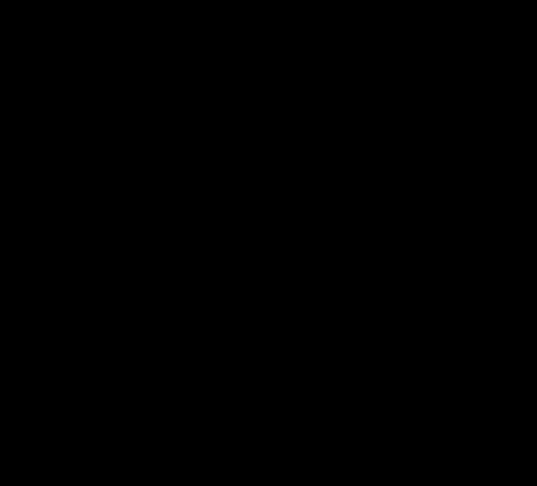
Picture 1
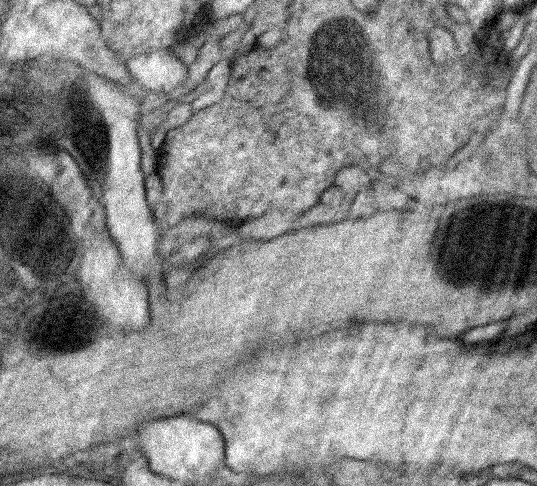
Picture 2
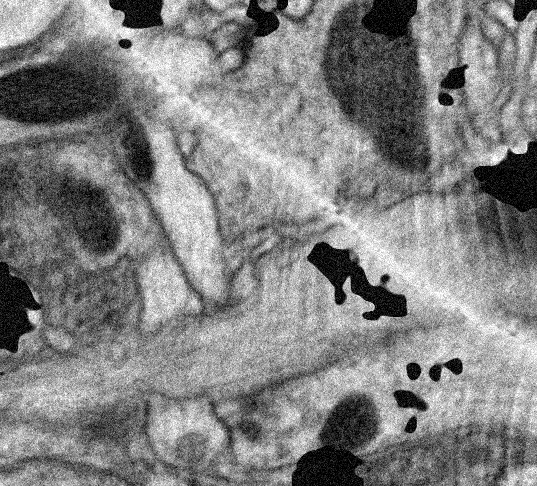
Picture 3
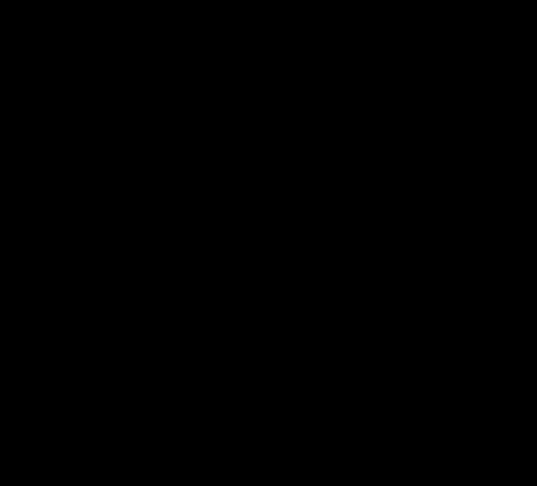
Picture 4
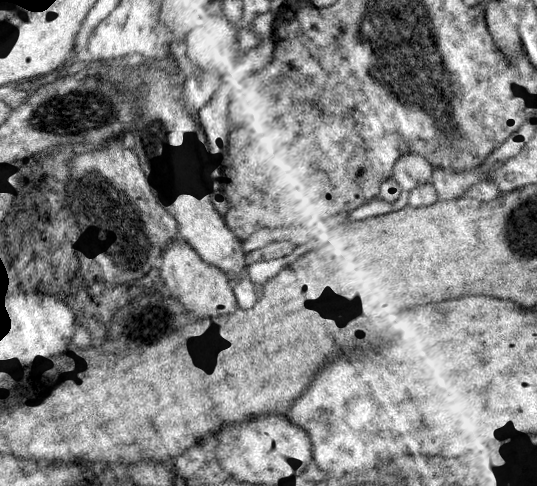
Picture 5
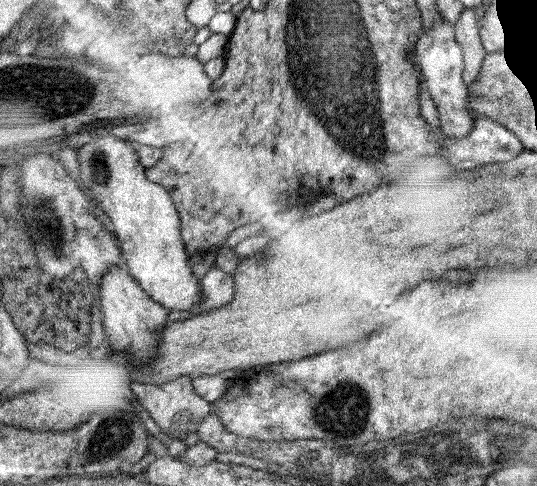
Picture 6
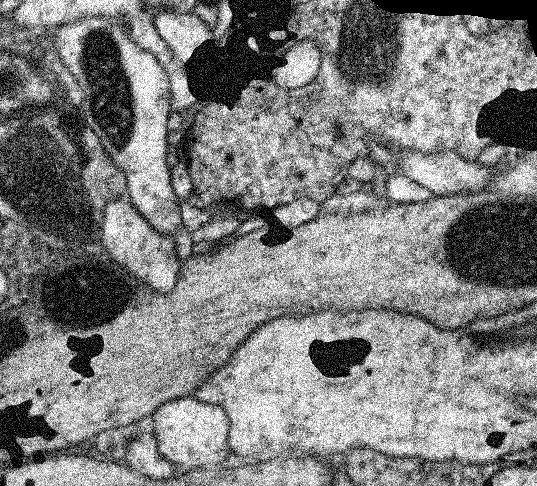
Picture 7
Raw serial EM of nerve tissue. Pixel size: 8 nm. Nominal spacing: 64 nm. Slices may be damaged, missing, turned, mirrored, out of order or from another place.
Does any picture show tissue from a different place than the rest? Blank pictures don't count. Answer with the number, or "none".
none

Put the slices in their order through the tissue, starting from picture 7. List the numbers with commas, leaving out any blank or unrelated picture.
7, 2, 5, 3, 6

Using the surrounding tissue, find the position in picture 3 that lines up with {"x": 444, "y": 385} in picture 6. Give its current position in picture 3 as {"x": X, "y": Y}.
{"x": 464, "y": 395}

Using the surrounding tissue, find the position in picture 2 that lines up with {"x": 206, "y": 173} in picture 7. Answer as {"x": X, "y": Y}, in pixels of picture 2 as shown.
{"x": 178, "y": 183}

